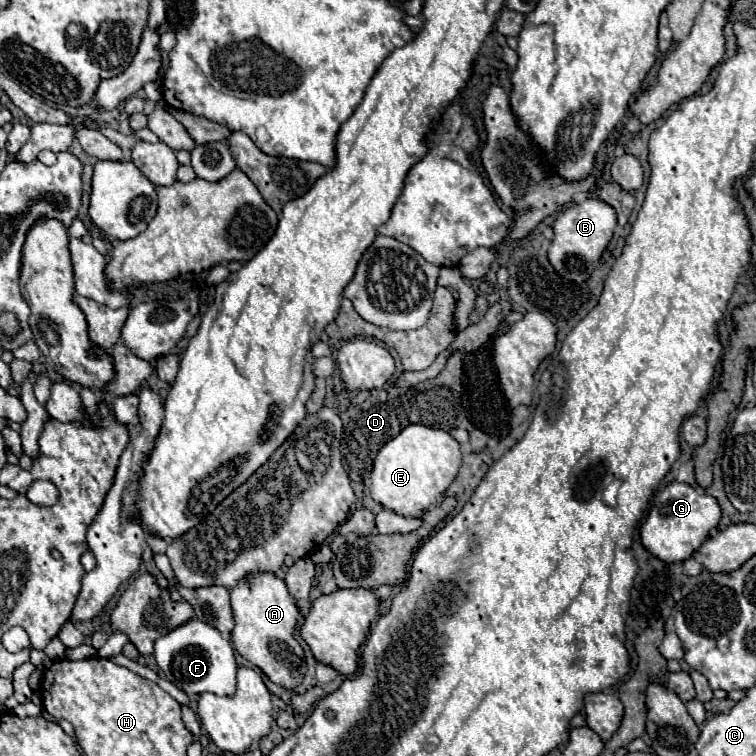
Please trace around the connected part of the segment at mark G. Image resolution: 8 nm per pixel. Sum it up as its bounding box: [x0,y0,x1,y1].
[640,482,720,562]

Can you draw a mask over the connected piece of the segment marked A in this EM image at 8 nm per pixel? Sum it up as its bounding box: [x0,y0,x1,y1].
[230,572,304,690]

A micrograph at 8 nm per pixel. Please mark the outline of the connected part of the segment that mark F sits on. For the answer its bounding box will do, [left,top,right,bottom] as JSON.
[154,618,236,696]

